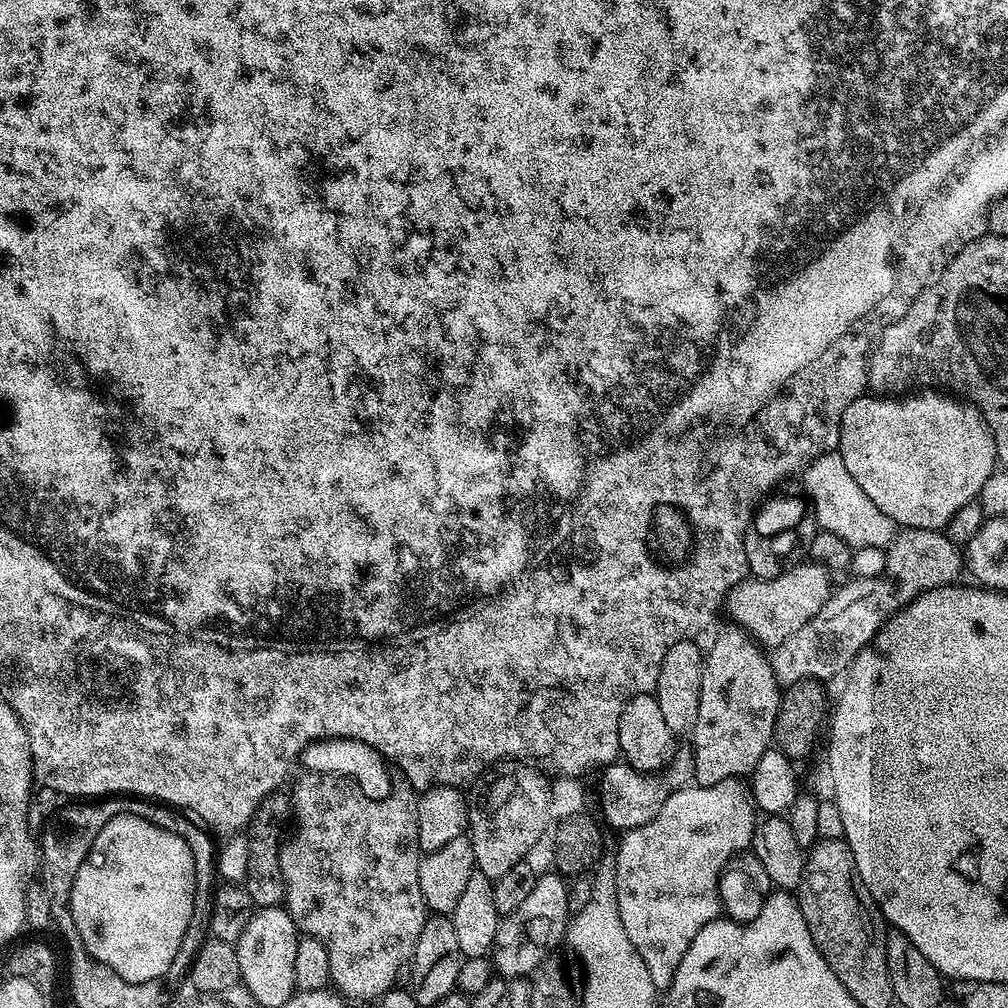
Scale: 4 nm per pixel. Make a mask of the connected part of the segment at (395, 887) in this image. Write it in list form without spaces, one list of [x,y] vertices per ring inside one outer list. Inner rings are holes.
[[[304,774],[292,792],[292,804],[296,807],[296,837],[285,843],[280,850],[280,869],[284,878],[284,904],[297,929],[305,936],[313,936],[326,946],[326,954],[330,954],[331,983],[335,989],[342,993],[349,1001],[372,1000],[384,995],[389,988],[397,983],[396,975],[400,967],[407,965],[412,959],[418,936],[422,933],[422,926],[426,919],[426,909],[422,898],[422,886],[418,882],[420,869],[420,843],[418,842],[418,822],[416,821],[417,793],[403,775],[396,774],[391,777],[392,792],[382,801],[366,798],[356,783],[349,777],[331,774]]]

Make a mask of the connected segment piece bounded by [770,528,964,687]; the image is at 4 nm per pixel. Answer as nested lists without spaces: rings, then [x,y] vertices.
[[[903,528],[888,546],[885,556],[887,565],[884,576],[874,578],[850,578],[847,583],[839,585],[827,600],[826,606],[818,610],[810,621],[773,649],[770,654],[773,667],[776,670],[776,680],[782,686],[788,687],[804,680],[819,680],[828,682],[836,674],[840,675],[856,659],[862,648],[871,643],[881,626],[900,608],[932,589],[953,585],[960,572],[964,570],[964,552],[961,545],[948,537],[943,531],[922,530],[921,528]]]

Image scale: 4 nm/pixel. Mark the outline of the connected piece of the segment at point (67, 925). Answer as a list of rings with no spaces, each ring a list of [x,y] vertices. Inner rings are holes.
[[[100,798],[95,802],[72,802],[62,814],[62,820],[67,828],[64,829],[59,838],[48,836],[40,840],[40,857],[38,860],[39,879],[50,899],[50,910],[53,925],[58,926],[58,932],[64,937],[67,932],[76,932],[72,914],[71,899],[74,886],[74,878],[84,861],[84,853],[90,850],[94,838],[102,830],[106,822],[115,816],[141,816],[146,822],[154,822],[154,826],[162,826],[162,830],[170,830],[178,834],[190,846],[190,854],[194,854],[194,874],[196,875],[196,889],[194,890],[194,914],[190,914],[190,926],[186,926],[186,934],[182,934],[182,946],[178,946],[178,954],[174,954],[174,962],[168,971],[179,980],[187,977],[188,970],[192,966],[192,959],[196,951],[205,940],[209,939],[212,927],[210,926],[210,914],[212,913],[212,898],[214,889],[218,884],[217,875],[217,845],[212,845],[213,837],[191,815],[180,810],[173,810],[167,804],[149,802],[144,798]],[[68,844],[76,853],[68,856]]]

